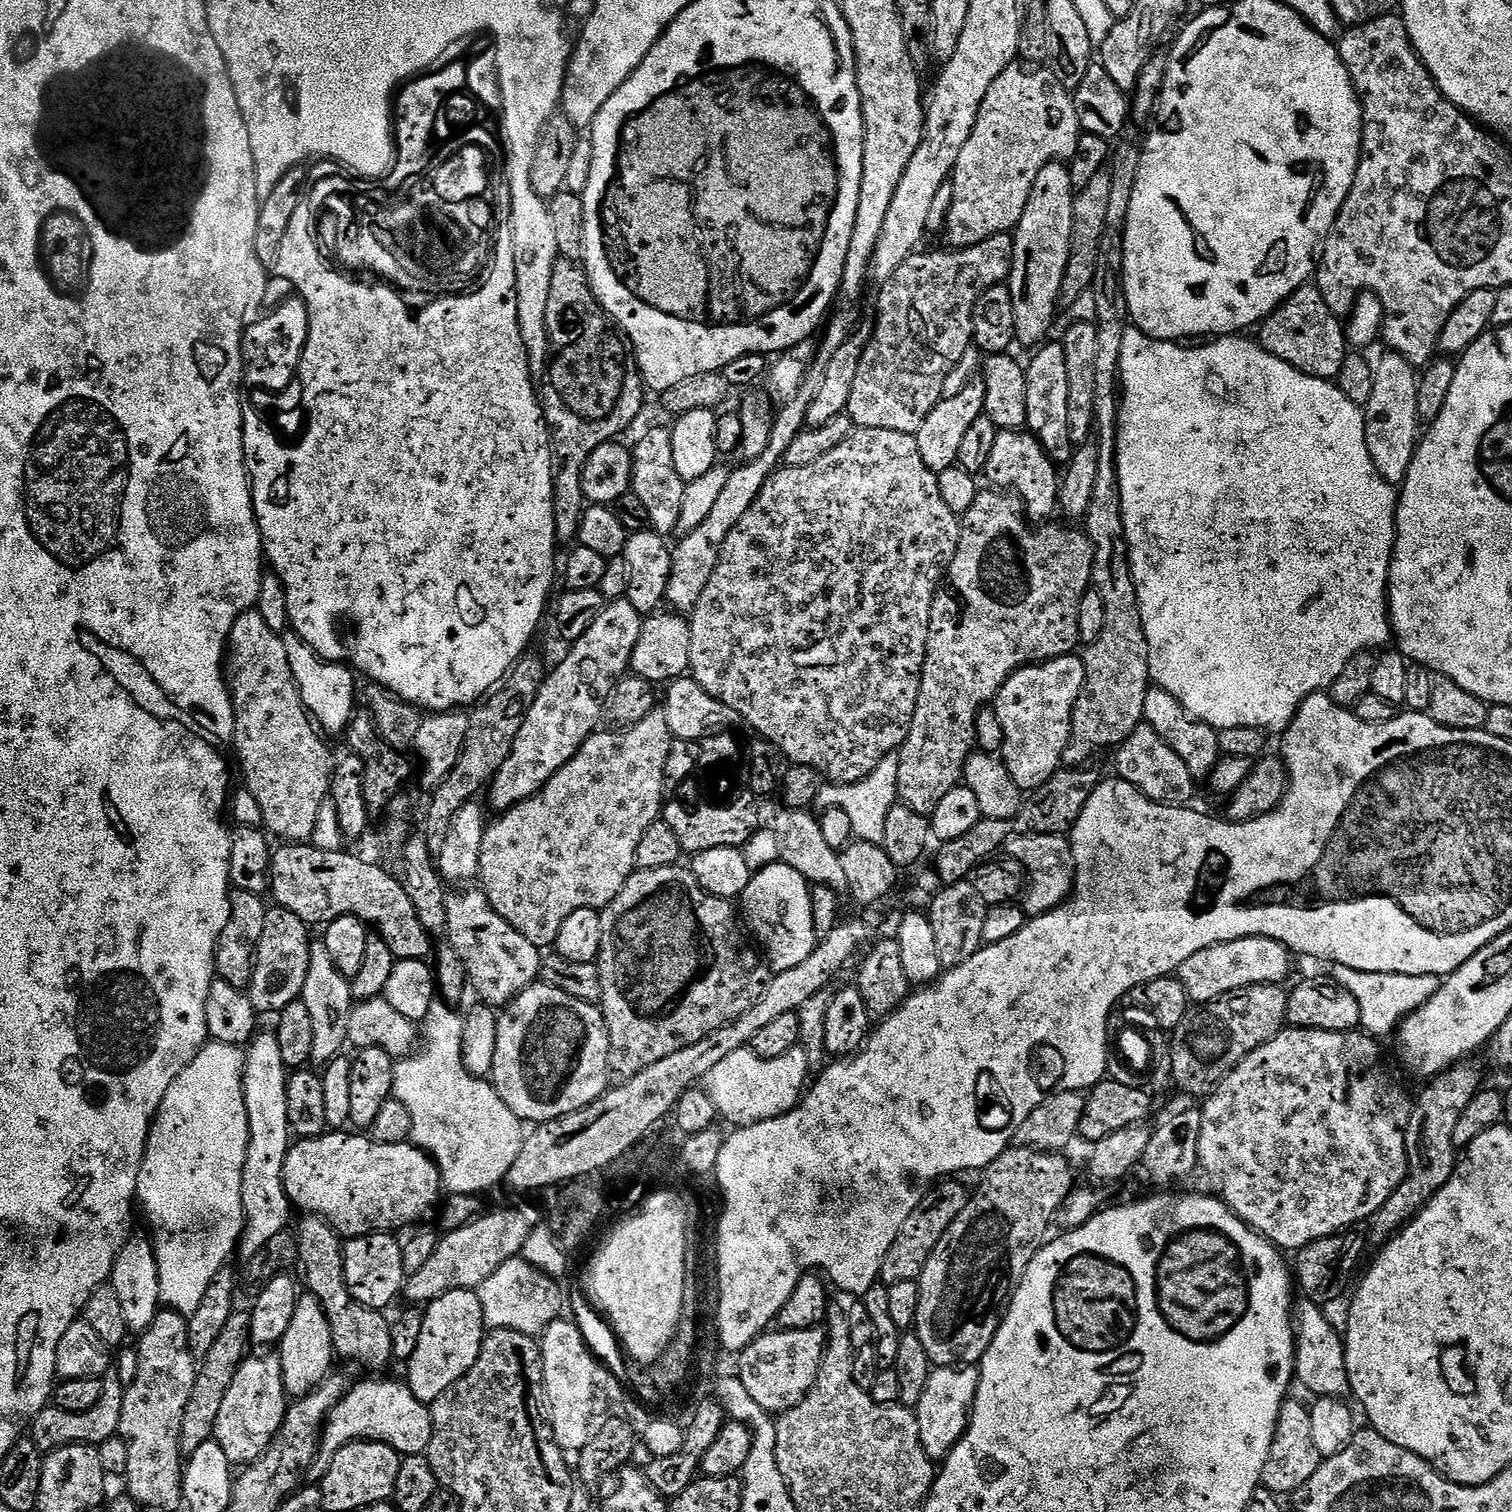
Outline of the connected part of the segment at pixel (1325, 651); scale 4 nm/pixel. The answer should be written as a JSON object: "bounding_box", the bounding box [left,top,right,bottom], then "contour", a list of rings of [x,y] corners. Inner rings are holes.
{"bounding_box":[1116,286,1398,734],"contour":[[[1315,286],[1299,288],[1262,321],[1259,332],[1261,345],[1243,340],[1243,335],[1233,334],[1213,339],[1205,343],[1208,344],[1205,348],[1184,348],[1188,346],[1171,340],[1154,340],[1129,326],[1122,338],[1118,377],[1122,403],[1116,421],[1116,473],[1120,479],[1128,561],[1148,643],[1151,683],[1159,691],[1170,693],[1197,720],[1217,730],[1252,727],[1265,734],[1283,734],[1302,702],[1331,689],[1334,678],[1342,674],[1342,666],[1346,666],[1352,656],[1379,649],[1384,646],[1379,644],[1393,639],[1388,615],[1388,571],[1392,547],[1396,545],[1398,492],[1385,482],[1382,474],[1378,474],[1370,458],[1364,408],[1350,402],[1333,383],[1350,347],[1345,340],[1341,317],[1335,316],[1330,306],[1326,306],[1326,298],[1322,298],[1320,291]]]}

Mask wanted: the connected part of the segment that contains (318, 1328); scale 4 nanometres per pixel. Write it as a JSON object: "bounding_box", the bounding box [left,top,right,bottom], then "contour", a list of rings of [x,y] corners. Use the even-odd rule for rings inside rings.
{"bounding_box":[278,1294,334,1397],"contour":[[[304,1294],[294,1306],[294,1319],[278,1345],[282,1362],[282,1382],[289,1397],[305,1396],[315,1390],[333,1371],[334,1349],[330,1322],[318,1302],[318,1298]]]}

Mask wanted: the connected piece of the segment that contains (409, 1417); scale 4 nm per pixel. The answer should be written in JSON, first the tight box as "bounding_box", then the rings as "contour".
{"bounding_box":[308,1380,432,1482],"contour":[[[364,1380],[361,1384],[353,1383],[348,1393],[343,1396],[330,1410],[330,1414],[324,1423],[324,1435],[320,1438],[320,1449],[314,1458],[314,1462],[308,1471],[308,1480],[319,1482],[326,1474],[330,1462],[334,1462],[334,1454],[342,1450],[342,1446],[352,1444],[355,1440],[373,1440],[389,1444],[394,1451],[400,1453],[401,1457],[423,1456],[430,1446],[432,1437],[432,1410],[429,1405],[424,1404],[408,1389],[407,1383],[396,1380]]]}

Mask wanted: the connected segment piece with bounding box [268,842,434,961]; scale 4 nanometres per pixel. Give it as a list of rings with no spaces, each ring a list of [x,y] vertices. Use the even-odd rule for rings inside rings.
[[[288,842],[277,847],[272,854],[268,887],[273,896],[275,907],[290,910],[290,914],[298,914],[302,922],[309,926],[326,926],[343,916],[358,918],[369,929],[385,940],[386,946],[396,960],[427,961],[433,955],[434,937],[423,928],[414,910],[414,902],[406,890],[392,877],[387,867],[371,864],[360,856],[351,856],[348,850],[322,850],[311,842]]]

